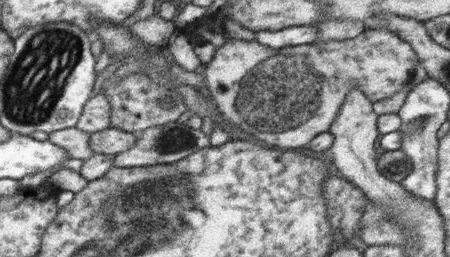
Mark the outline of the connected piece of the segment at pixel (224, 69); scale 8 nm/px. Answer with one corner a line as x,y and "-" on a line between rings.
228,39
223,46
215,48
212,60
202,65
206,80
205,92
214,101
216,109
224,117
224,120
227,120
234,127
242,129
245,133
250,133
250,127
244,121
244,117
236,111
236,95
238,95
238,91
242,87
242,79
248,75
248,71
252,71
258,63
262,63
274,55
278,55
278,49
270,49
266,45
260,45
256,39
250,41

